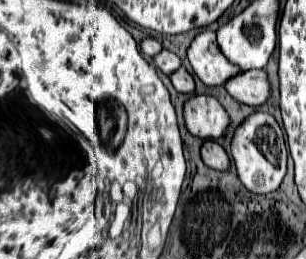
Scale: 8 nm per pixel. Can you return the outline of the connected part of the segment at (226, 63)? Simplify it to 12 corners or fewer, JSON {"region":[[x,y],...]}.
{"region":[[215,31],[199,33],[187,57],[209,87],[243,73],[219,49]]}

